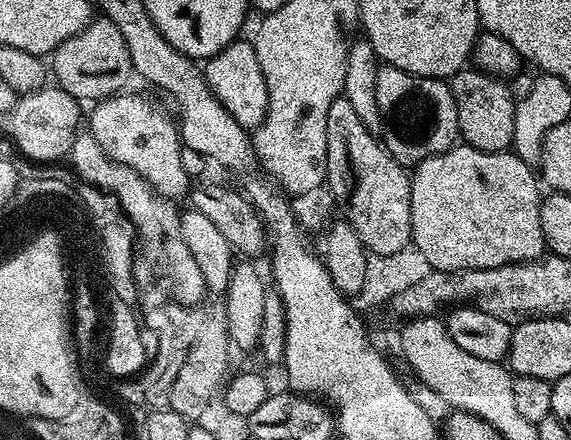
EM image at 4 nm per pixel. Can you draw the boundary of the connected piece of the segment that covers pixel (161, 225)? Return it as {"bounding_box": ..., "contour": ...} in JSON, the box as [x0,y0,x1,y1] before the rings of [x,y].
{"bounding_box":[69,130,208,306],"contour":[[[83,130],[76,135],[75,141],[71,144],[69,164],[75,176],[83,183],[115,196],[135,231],[143,228],[141,236],[147,236],[147,248],[155,252],[155,258],[163,256],[163,260],[167,260],[167,264],[175,268],[175,276],[179,276],[179,280],[183,280],[183,288],[187,288],[183,296],[191,296],[191,306],[200,303],[208,295],[207,283],[205,278],[201,278],[201,268],[197,266],[197,260],[193,258],[189,246],[185,246],[185,238],[179,225],[180,209],[175,209],[170,199],[157,196],[148,190],[147,180],[141,178],[141,174],[129,170],[129,166],[107,159],[105,150],[101,150],[90,131]]]}

